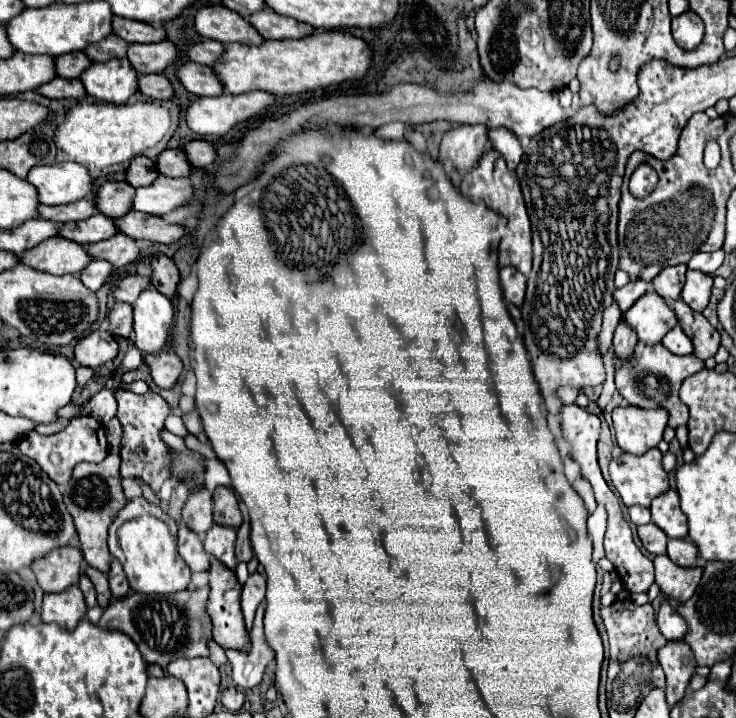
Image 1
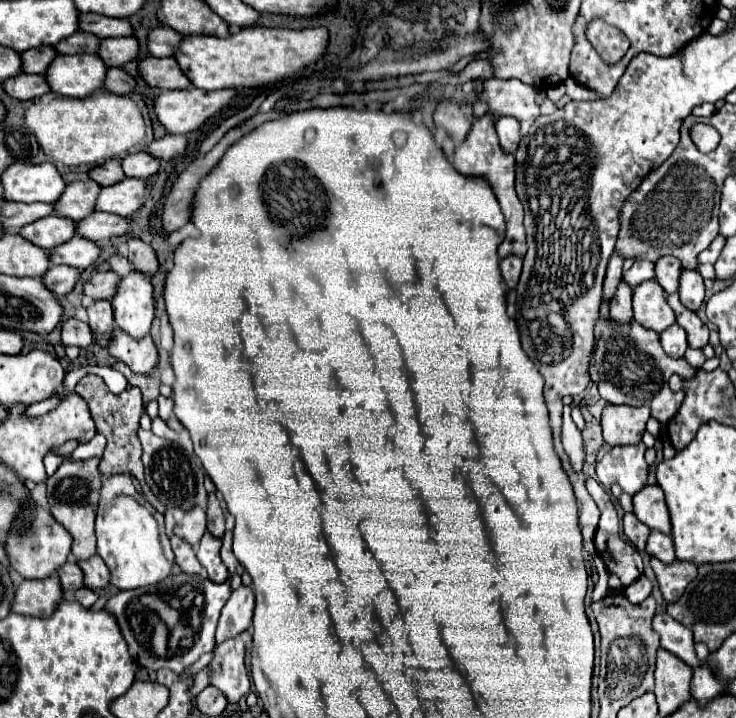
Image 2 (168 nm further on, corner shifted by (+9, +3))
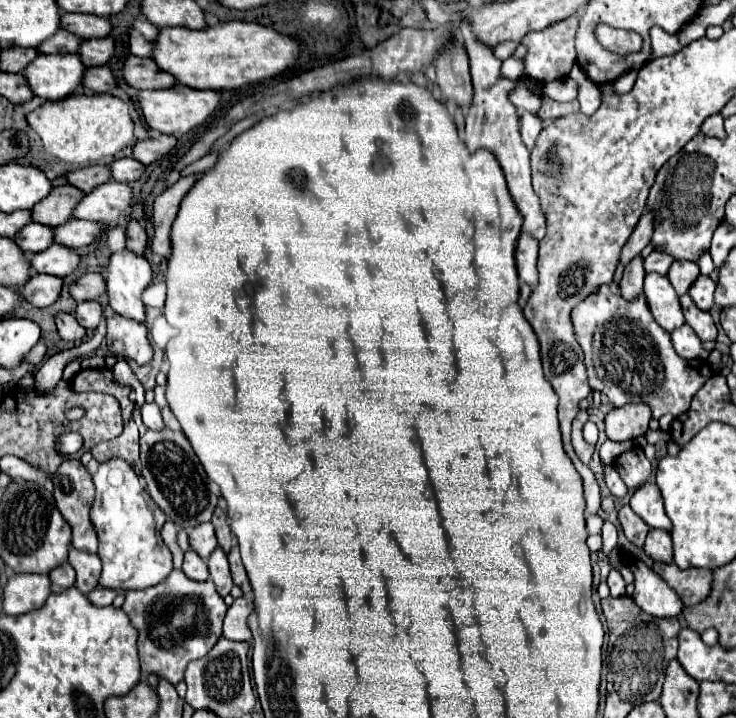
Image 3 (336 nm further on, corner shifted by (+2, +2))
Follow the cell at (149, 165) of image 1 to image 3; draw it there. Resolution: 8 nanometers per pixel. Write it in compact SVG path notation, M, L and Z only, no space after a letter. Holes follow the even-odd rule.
M94 165L94 167L84 167L78 171L72 171L66 177L68 177L70 185L78 187L84 193L90 193L94 187L110 181L110 169L106 165Z

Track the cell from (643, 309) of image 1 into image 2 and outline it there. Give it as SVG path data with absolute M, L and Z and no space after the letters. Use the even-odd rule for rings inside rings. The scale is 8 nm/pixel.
M645 280L635 286L633 318L655 332L663 332L675 324L675 314L671 306L667 306L665 292L659 292L657 280Z

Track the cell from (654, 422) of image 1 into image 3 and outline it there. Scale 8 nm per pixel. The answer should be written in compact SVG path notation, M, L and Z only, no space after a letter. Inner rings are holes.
M628 403L606 415L606 435L610 441L636 439L648 431L650 419L652 411L646 403Z

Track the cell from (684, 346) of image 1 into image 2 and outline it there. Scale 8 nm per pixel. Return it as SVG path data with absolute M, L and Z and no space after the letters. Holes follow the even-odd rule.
M673 324L671 328L663 330L661 334L661 346L663 350L671 356L671 358L683 358L685 350L687 350L687 334L679 324Z

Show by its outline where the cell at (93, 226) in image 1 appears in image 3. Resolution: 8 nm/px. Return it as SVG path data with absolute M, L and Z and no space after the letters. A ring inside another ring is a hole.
M32 221L22 231L18 231L14 241L20 249L30 251L30 253L38 253L38 251L44 251L46 247L54 245L54 229Z

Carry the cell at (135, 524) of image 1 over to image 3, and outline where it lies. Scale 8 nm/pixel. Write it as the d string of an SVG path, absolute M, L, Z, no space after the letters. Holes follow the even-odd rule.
M118 457L100 463L92 479L96 485L96 501L92 505L90 517L100 539L100 585L134 591L162 583L162 579L166 579L166 575L170 575L173 570L172 554L161 537L166 515L142 489L140 477L134 473L134 469Z

